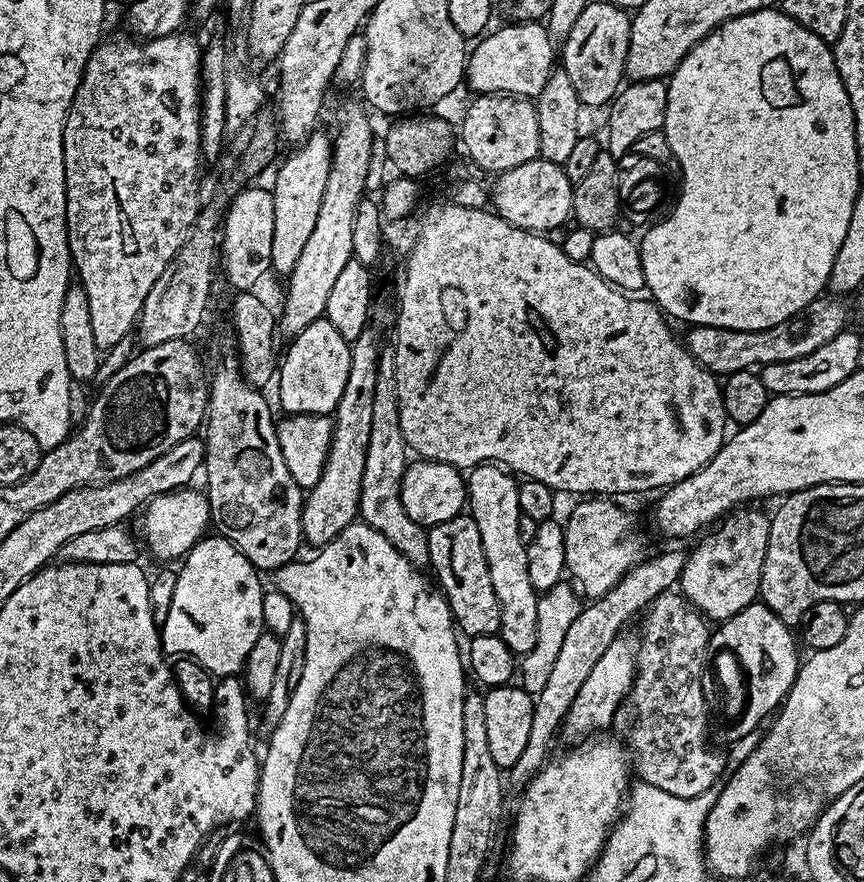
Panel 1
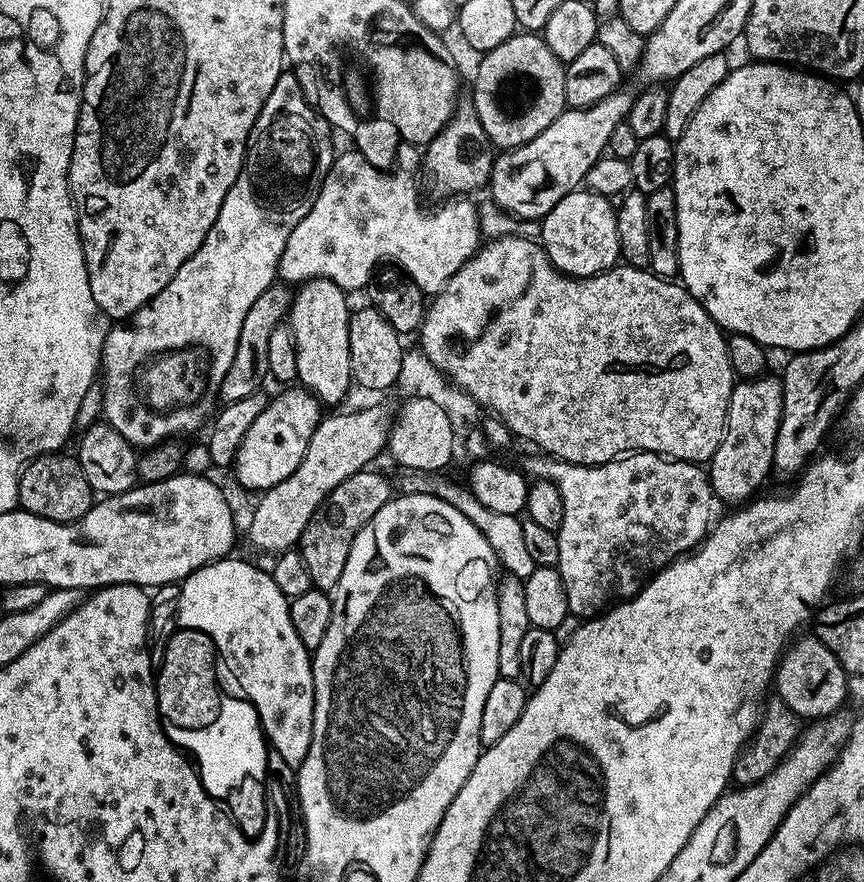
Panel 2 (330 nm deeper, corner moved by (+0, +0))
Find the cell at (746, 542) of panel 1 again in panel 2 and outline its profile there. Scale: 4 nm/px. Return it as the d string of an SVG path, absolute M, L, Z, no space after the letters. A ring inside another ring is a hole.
M772 374L733 383L724 437L706 468L715 499L721 505L743 505L761 491L764 479L773 475L774 442L778 438L783 389L783 383Z

